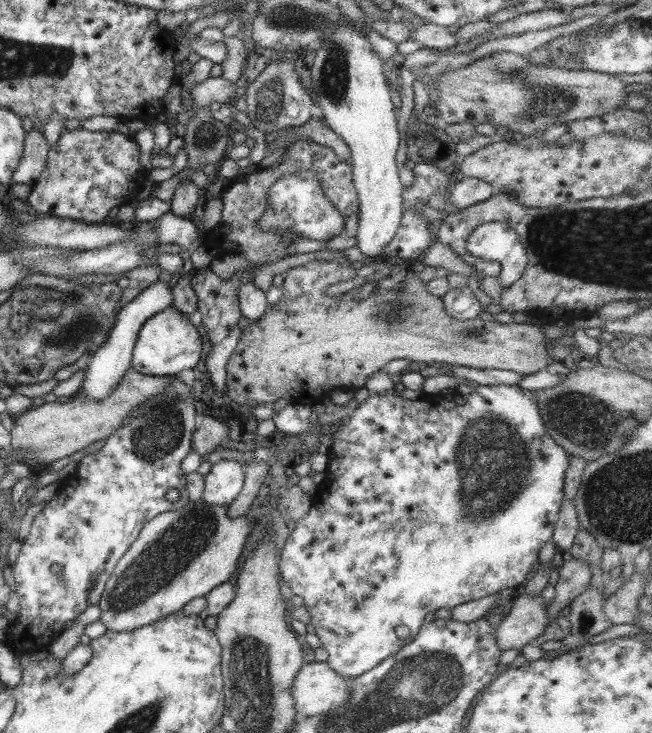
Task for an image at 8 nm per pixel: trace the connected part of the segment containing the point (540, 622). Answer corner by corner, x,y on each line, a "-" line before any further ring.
521,593
494,631
495,644
500,651
520,649
525,644
541,640
548,625
549,616
542,598

